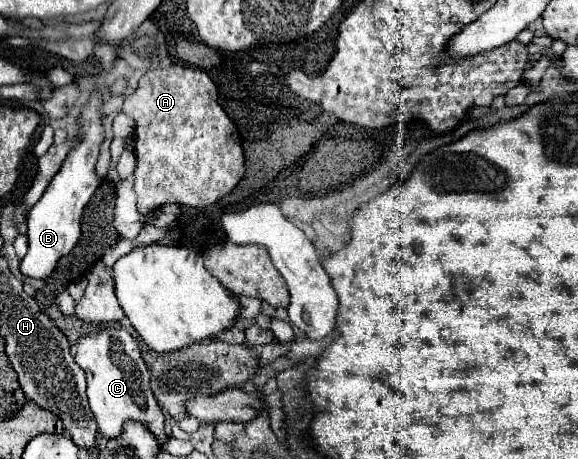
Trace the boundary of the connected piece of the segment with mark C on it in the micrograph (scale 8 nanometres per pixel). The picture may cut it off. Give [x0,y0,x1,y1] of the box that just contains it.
[74,323,166,443]

